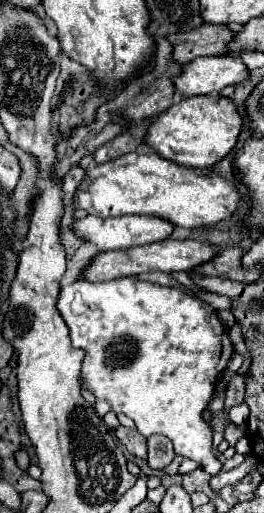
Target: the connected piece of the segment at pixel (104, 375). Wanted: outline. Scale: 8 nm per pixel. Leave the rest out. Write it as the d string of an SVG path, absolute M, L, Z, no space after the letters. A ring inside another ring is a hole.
M123 277L105 283L77 279L61 289L57 309L71 331L73 347L87 351L81 385L89 387L97 399L107 399L115 413L133 419L141 435L167 435L173 441L177 455L195 459L211 475L219 473L221 463L211 453L213 431L201 417L213 397L217 375L233 353L229 331L219 321L217 311L179 289L161 287L137 277Z

